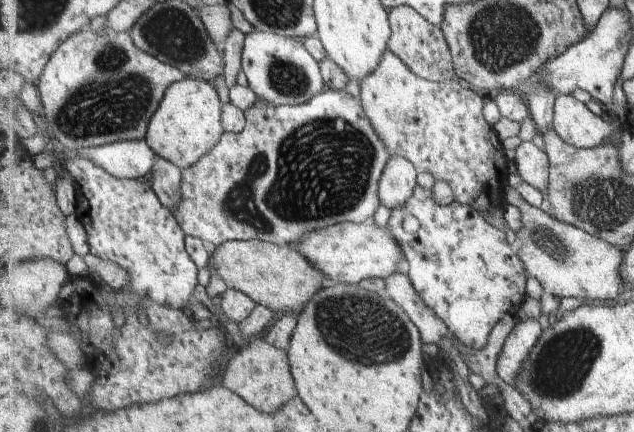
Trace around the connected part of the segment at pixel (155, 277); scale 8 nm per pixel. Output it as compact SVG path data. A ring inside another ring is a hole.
M76 155L76 157L66 159L65 167L80 191L78 214L70 215L66 219L66 227L68 227L75 253L81 257L93 253L94 257L100 257L112 263L116 262L120 267L124 267L130 273L130 283L127 288L121 290L129 290L136 295L154 299L162 305L183 309L200 284L199 268L186 251L185 231L174 217L173 211L167 208L161 199L158 199L150 182L118 179L85 155Z

